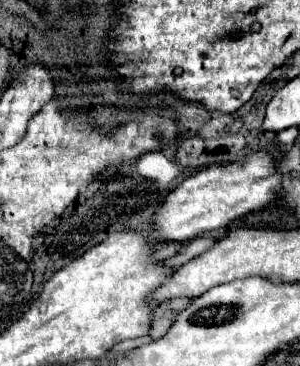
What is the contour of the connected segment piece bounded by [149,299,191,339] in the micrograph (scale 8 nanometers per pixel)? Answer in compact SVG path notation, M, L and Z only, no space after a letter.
M179 299L179 301L167 301L163 305L159 305L155 311L153 311L153 321L151 321L151 333L149 337L151 339L159 339L167 333L167 329L171 327L173 319L179 315L179 311L183 311L191 301L189 299Z

